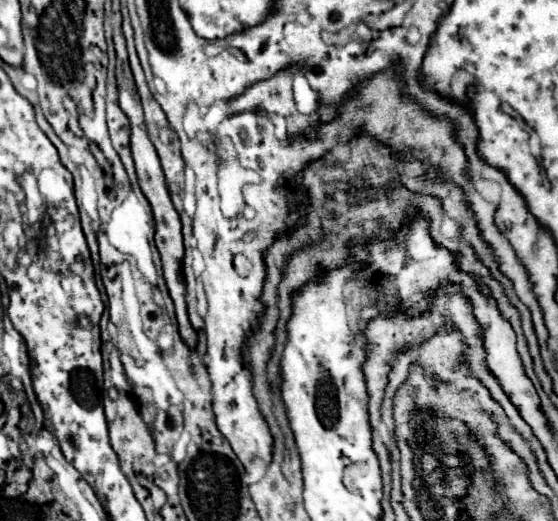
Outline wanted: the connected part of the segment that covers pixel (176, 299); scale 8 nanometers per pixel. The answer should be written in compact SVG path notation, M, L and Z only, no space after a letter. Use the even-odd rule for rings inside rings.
M140 185L140 189L142 189L142 193L146 195L146 199L152 205L152 213L154 213L154 221L156 221L154 241L156 241L156 247L158 247L160 257L162 257L162 269L164 269L164 279L166 279L168 291L170 291L170 297L172 297L174 307L176 307L176 321L178 321L180 335L182 335L184 343L190 349L194 349L196 343L198 343L198 335L192 329L192 325L188 321L188 313L186 313L186 281L184 281L184 273L182 273L184 245L182 245L182 223L180 223L180 215L178 215L178 211L174 209L174 205L170 201L170 193L168 193L168 187L166 185Z

